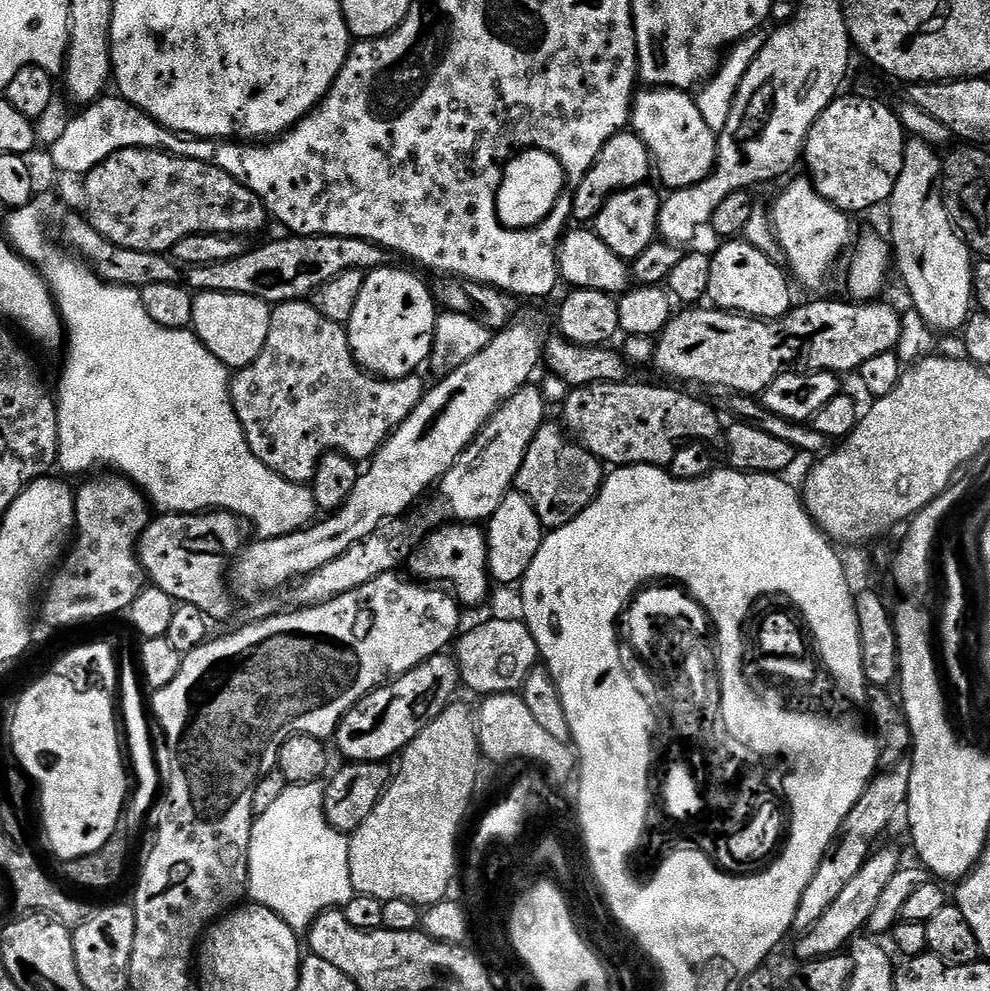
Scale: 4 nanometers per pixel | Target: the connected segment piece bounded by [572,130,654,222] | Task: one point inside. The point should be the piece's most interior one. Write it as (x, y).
(625, 161)

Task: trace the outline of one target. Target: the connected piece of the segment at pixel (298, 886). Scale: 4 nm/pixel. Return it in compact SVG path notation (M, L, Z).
M310 780L302 784L289 783L282 794L278 794L278 798L270 802L268 809L259 813L252 822L248 855L248 892L251 899L275 909L290 927L297 930L311 929L317 916L329 906L346 906L352 901L354 889L348 842L349 837L334 828L326 818L324 784L320 780Z

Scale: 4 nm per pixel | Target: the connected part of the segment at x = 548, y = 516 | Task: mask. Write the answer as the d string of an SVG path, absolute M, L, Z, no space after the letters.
M552 422L543 424L538 434L534 434L522 470L516 475L515 487L527 496L546 526L559 526L587 508L600 493L606 475L600 457L589 450L576 452L575 446L564 437L565 429L561 428L555 428Z

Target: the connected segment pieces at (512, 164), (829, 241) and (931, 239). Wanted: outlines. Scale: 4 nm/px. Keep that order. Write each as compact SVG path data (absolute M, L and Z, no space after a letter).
M541 148L517 152L504 166L502 182L496 195L496 209L506 228L533 228L554 210L558 198L566 191L566 177L560 160Z
M803 179L787 181L789 184L781 190L776 205L770 208L770 223L777 241L792 255L787 264L791 275L795 279L797 276L806 287L816 288L831 274L832 263L839 258L852 224L848 212L827 200L811 179Z
M912 138L905 143L902 174L898 174L898 182L894 182L894 190L890 199L886 201L886 208L892 211L892 232L896 235L894 258L898 268L900 264L900 276L904 279L909 294L912 295L911 307L920 312L930 328L937 328L940 332L959 333L974 311L972 283L974 253L952 218L946 193L942 187L944 174L942 156L941 153L936 152L939 151L930 146L925 139Z

